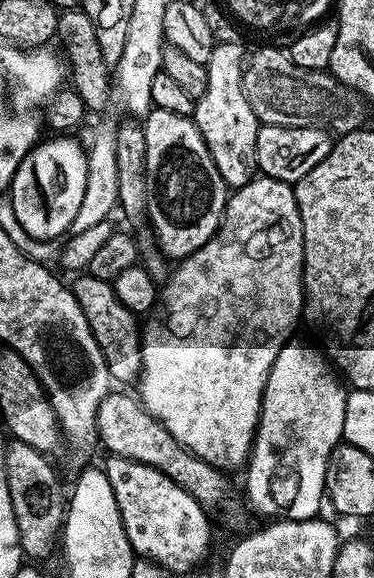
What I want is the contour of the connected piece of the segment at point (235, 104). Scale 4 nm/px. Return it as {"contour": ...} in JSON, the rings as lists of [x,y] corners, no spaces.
{"contour":[[[217,42],[206,64],[206,93],[202,93],[202,97],[195,100],[194,110],[190,116],[206,141],[206,149],[210,149],[214,169],[218,169],[222,181],[229,189],[245,187],[258,175],[256,146],[262,124],[257,119],[254,109],[250,109],[250,101],[246,101],[245,63],[246,50],[244,51],[242,44]]]}

